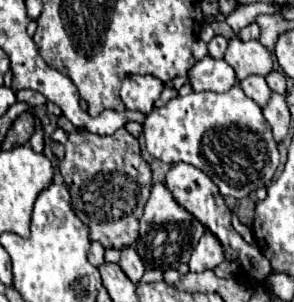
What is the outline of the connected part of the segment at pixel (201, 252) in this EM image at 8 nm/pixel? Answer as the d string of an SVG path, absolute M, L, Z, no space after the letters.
M206 231L204 237L200 239L200 243L196 245L196 249L192 251L188 265L190 265L190 271L200 273L200 271L218 267L224 259L226 259L224 245L218 241L218 237L214 233Z

